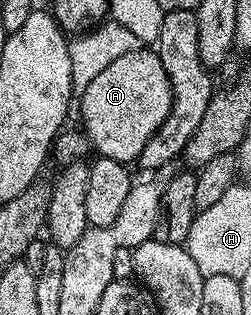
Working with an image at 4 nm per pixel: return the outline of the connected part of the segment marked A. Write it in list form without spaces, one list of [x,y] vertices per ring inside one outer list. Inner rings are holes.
[[[140,48],[129,52],[126,56],[109,64],[97,77],[85,88],[82,98],[78,99],[77,110],[83,117],[81,129],[90,140],[94,153],[101,158],[117,160],[124,164],[134,163],[141,156],[145,144],[165,124],[165,116],[169,116],[171,107],[171,85],[169,76],[165,72],[165,64],[161,64],[159,51],[155,48]]]

